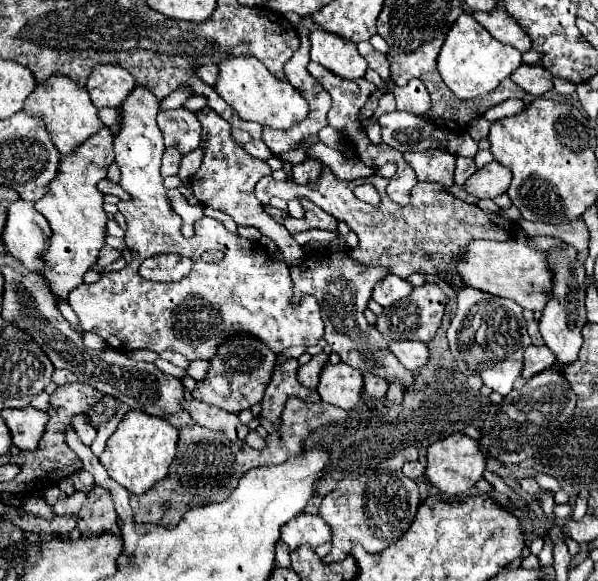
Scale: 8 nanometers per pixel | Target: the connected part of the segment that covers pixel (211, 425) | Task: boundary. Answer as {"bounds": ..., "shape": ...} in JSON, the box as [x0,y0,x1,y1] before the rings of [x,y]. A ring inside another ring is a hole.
{"bounds":[183,400,249,440],"shape":[[[199,400],[183,402],[183,406],[199,426],[205,426],[215,432],[223,432],[229,436],[229,440],[245,440],[249,434],[249,426],[241,424],[237,414],[225,412],[211,404],[203,404]]]}

